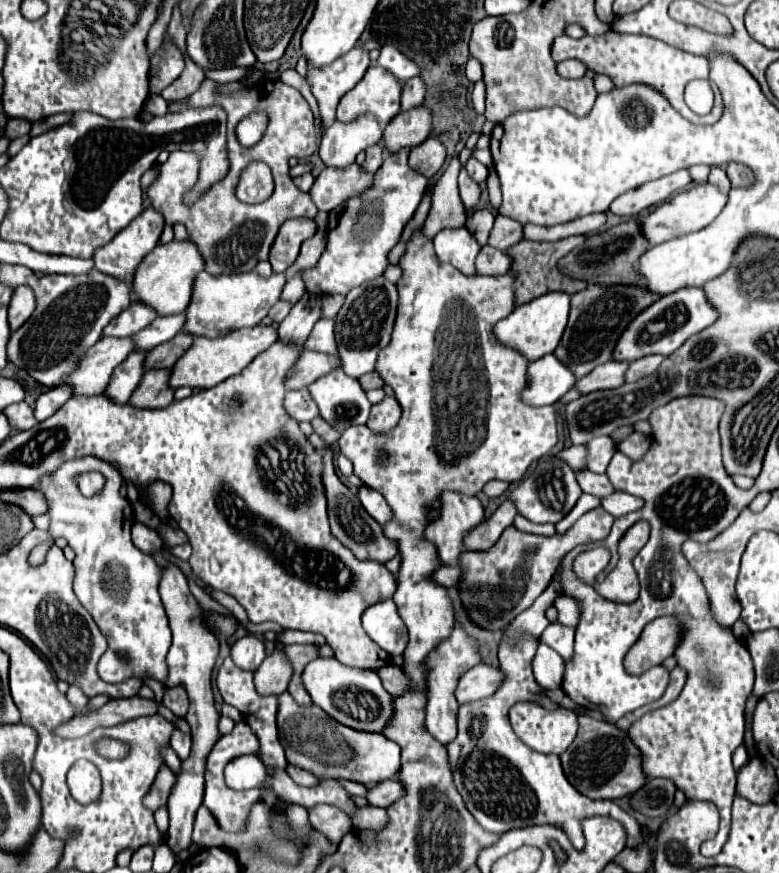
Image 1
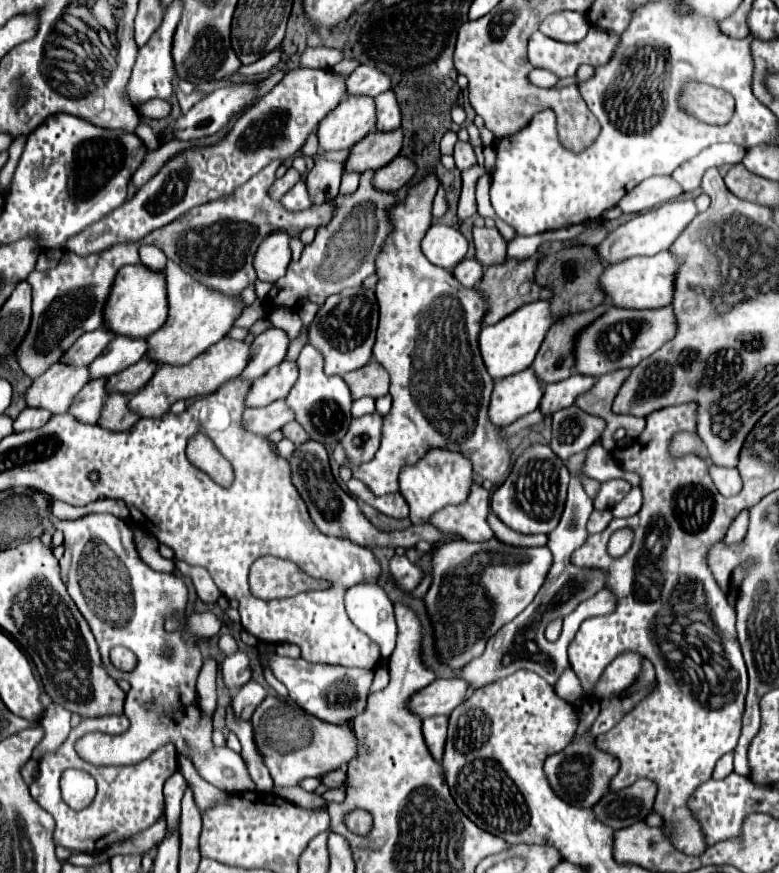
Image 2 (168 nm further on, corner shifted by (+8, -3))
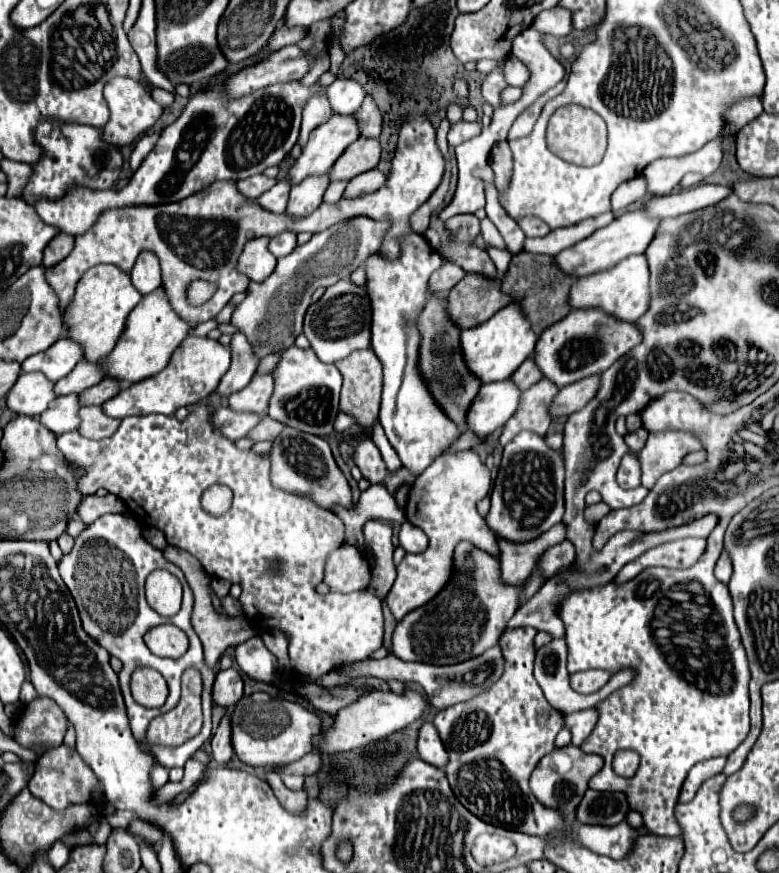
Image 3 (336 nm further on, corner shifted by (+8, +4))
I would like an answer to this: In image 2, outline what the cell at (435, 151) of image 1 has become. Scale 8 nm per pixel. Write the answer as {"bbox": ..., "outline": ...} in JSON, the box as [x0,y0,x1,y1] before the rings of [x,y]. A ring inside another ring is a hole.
{"bbox":[372,157,416,193],"outline":[[[396,157],[392,163],[388,163],[386,167],[378,169],[374,173],[372,185],[374,185],[374,189],[392,193],[392,191],[398,191],[400,187],[404,187],[412,179],[414,171],[416,171],[416,167],[408,157]]]}

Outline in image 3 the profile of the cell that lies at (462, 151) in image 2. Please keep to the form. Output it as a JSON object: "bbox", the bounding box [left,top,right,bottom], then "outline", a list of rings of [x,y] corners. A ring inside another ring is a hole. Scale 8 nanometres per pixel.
{"bbox":[448,122,482,148],"outline":[[[458,122],[458,124],[452,126],[450,132],[448,132],[448,144],[450,144],[452,148],[456,148],[458,144],[462,144],[462,142],[474,138],[476,134],[480,134],[480,130],[482,130],[482,128],[480,128],[478,122]]]}

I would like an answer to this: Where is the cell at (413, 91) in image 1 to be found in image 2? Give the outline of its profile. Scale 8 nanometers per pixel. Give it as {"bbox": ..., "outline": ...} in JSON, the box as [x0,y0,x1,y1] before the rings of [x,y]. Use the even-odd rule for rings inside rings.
{"bbox":[376,91,400,131],"outline":[[[392,91],[380,93],[376,99],[376,131],[394,131],[400,127],[400,107]]]}

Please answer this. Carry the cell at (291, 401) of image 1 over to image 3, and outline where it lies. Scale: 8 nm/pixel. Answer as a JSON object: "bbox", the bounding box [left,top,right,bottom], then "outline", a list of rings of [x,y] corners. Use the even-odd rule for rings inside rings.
{"bbox":[216,406,268,440],"outline":[[[220,406],[216,412],[216,428],[224,430],[224,434],[228,434],[228,438],[240,440],[244,438],[264,416],[268,416],[268,412],[236,412],[230,406]]]}

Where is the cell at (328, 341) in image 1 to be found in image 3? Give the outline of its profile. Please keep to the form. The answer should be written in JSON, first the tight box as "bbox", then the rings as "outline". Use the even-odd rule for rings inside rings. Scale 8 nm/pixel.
{"bbox":[268,346,342,438],"outline":[[[292,346],[284,352],[282,360],[276,364],[274,374],[276,374],[276,386],[270,398],[268,416],[300,432],[316,434],[322,438],[334,434],[334,420],[340,414],[340,402],[338,402],[342,386],[340,370],[334,364],[320,362],[312,348],[300,350]]]}

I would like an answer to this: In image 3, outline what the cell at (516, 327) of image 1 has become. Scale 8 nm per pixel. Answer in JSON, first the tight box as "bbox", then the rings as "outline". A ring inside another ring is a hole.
{"bbox":[460,304,538,384],"outline":[[[508,304],[480,326],[464,330],[460,340],[464,346],[464,358],[468,360],[468,366],[472,366],[472,372],[486,384],[510,378],[516,372],[516,368],[524,362],[524,358],[528,358],[534,352],[538,334],[534,334],[532,322],[524,314],[524,310],[518,304]]]}

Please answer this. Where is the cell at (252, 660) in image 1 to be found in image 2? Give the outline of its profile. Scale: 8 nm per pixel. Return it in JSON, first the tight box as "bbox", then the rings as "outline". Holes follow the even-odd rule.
{"bbox":[222,651,250,693],"outline":[[[238,651],[236,655],[230,655],[222,663],[222,677],[224,685],[230,693],[236,693],[242,685],[250,681],[250,667],[248,667],[248,655]]]}

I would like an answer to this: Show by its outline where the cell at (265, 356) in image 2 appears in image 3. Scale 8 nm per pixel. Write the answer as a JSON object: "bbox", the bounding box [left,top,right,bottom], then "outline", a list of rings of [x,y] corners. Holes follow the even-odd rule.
{"bbox":[218,332,260,396],"outline":[[[236,332],[232,336],[230,346],[232,346],[232,352],[234,352],[232,354],[232,366],[224,374],[224,378],[218,386],[218,392],[222,396],[230,396],[232,392],[242,390],[252,380],[252,376],[256,374],[258,364],[260,364],[256,350],[252,348],[252,344],[248,342],[248,338],[242,332]]]}

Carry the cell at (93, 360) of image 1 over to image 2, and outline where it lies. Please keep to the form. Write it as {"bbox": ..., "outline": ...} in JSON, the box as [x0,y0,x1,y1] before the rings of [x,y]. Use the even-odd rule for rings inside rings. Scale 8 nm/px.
{"bbox":[24,363,88,415],"outline":[[[56,363],[52,369],[36,377],[26,389],[24,399],[28,407],[40,407],[52,415],[66,413],[74,395],[88,383],[88,367],[74,367]]]}

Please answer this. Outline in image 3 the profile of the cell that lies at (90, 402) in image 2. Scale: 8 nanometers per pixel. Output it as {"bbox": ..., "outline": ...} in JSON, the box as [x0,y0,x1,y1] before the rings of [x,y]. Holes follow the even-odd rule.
{"bbox":[40,394,80,434],"outline":[[[78,394],[60,396],[56,398],[56,402],[52,402],[52,406],[48,406],[44,414],[40,414],[40,422],[44,422],[44,426],[48,426],[48,430],[52,430],[54,434],[64,434],[80,426],[78,410],[80,410]]]}

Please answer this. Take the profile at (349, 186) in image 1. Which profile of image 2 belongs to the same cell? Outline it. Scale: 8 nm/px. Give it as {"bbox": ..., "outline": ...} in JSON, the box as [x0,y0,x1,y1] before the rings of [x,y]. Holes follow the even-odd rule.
{"bbox":[280,181,312,211],"outline":[[[298,181],[298,183],[280,199],[280,203],[282,203],[284,209],[288,209],[288,211],[302,211],[302,209],[312,207],[312,201],[310,201],[308,191],[306,191],[306,183],[304,183],[304,181]]]}

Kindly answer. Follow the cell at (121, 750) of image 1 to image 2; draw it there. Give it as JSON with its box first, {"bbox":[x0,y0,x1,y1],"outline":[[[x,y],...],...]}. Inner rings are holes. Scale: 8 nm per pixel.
{"bbox":[54,513,256,793],"outline":[[[92,513],[76,521],[54,521],[54,527],[60,529],[66,539],[64,541],[66,551],[64,557],[60,559],[62,581],[68,587],[68,593],[78,605],[80,613],[88,621],[108,673],[116,681],[120,679],[130,681],[130,691],[126,693],[126,717],[130,719],[130,729],[124,735],[114,735],[114,737],[98,732],[84,735],[76,743],[80,757],[90,761],[92,765],[132,765],[146,759],[150,751],[156,749],[156,745],[164,745],[170,741],[176,745],[177,753],[192,761],[198,775],[208,783],[216,785],[218,789],[226,793],[244,793],[256,789],[240,755],[227,746],[214,747],[212,719],[204,717],[204,713],[200,713],[200,705],[196,705],[196,677],[202,669],[200,649],[196,645],[188,645],[180,631],[172,631],[170,635],[164,629],[166,617],[180,619],[180,615],[186,611],[188,589],[184,581],[174,573],[156,573],[152,567],[148,567],[136,551],[132,527],[110,513]],[[116,645],[128,647],[136,655],[138,663],[132,671],[120,671],[110,663],[110,649]],[[162,649],[170,649],[172,657],[170,659],[162,657]]]}

